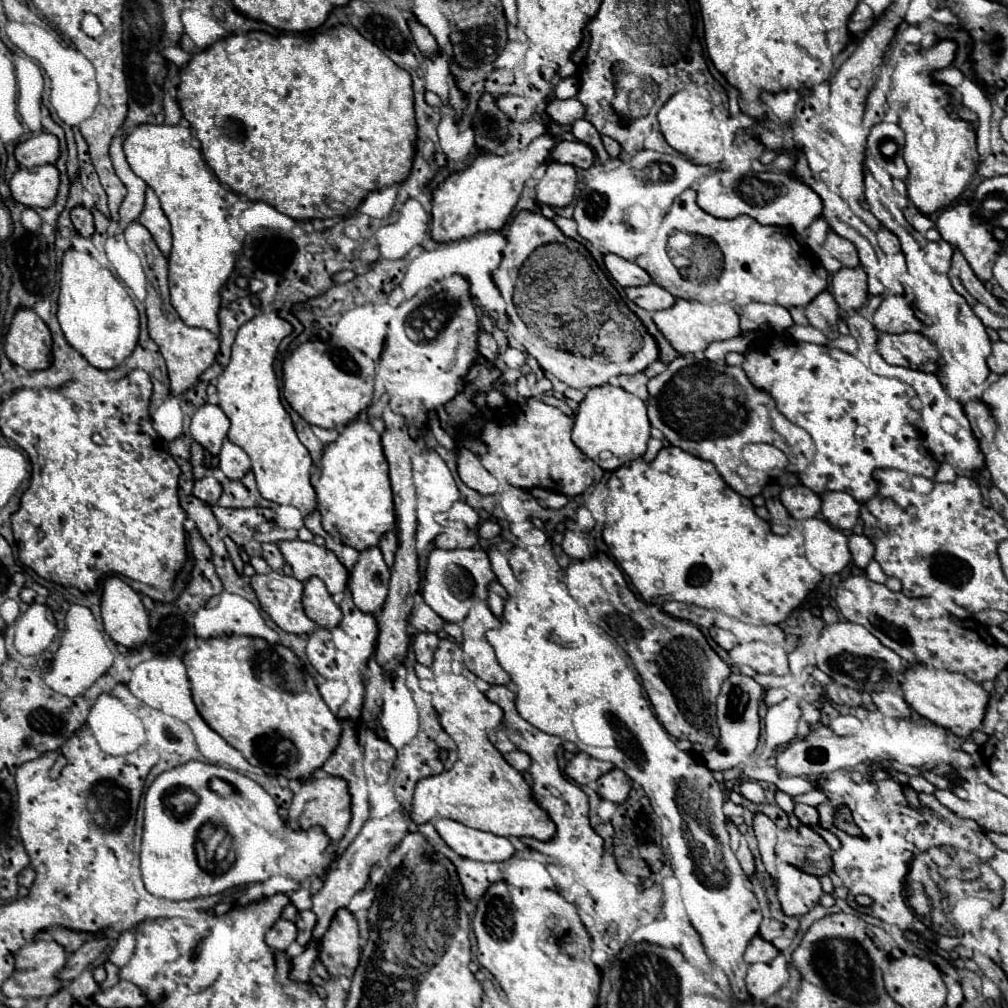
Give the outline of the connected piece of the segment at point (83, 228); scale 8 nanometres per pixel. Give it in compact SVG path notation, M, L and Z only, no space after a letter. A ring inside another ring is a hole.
M83 205L73 207L71 209L71 221L73 221L75 233L81 233L85 237L93 235L93 231L95 231L93 229L93 215L91 215L91 211L87 207L83 207Z

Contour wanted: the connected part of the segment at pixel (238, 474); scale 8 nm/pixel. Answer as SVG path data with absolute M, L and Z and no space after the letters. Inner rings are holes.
M225 441L223 451L219 455L219 467L227 479L241 479L251 469L251 461L241 447L233 445L231 441Z

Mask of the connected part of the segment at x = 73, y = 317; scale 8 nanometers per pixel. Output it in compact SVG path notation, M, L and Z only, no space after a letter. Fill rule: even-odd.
M69 249L61 263L61 287L57 319L67 341L99 369L111 369L125 361L139 339L139 311L127 287L89 253Z

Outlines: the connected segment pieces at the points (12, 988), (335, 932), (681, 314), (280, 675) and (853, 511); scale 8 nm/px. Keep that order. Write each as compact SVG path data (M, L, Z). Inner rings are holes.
M53 939L31 941L25 947L21 947L19 953L15 953L15 971L3 983L3 995L5 997L47 997L47 995L55 995L59 985L61 985L57 979L57 973L63 969L63 965L65 965L65 951L61 945L57 945Z
M339 909L321 937L319 957L333 977L351 977L359 961L359 925L349 909Z
M677 299L671 309L661 309L651 313L651 319L655 321L657 329L665 335L665 339L671 343L671 347L685 355L685 353L699 353L705 351L711 341L721 341L721 339L731 339L741 333L739 327L739 315L731 305L723 303L699 303L699 301L687 301L687 299Z
M231 633L201 641L199 647L183 655L183 663L187 667L193 701L201 717L229 745L239 749L251 765L263 767L269 775L283 775L287 779L309 777L333 753L341 731L339 719L329 711L317 691L313 677L303 673L299 657L289 647L271 643L269 653L269 643L263 637L243 637Z
M831 491L823 495L821 513L835 529L851 529L859 521L859 503L845 491Z

